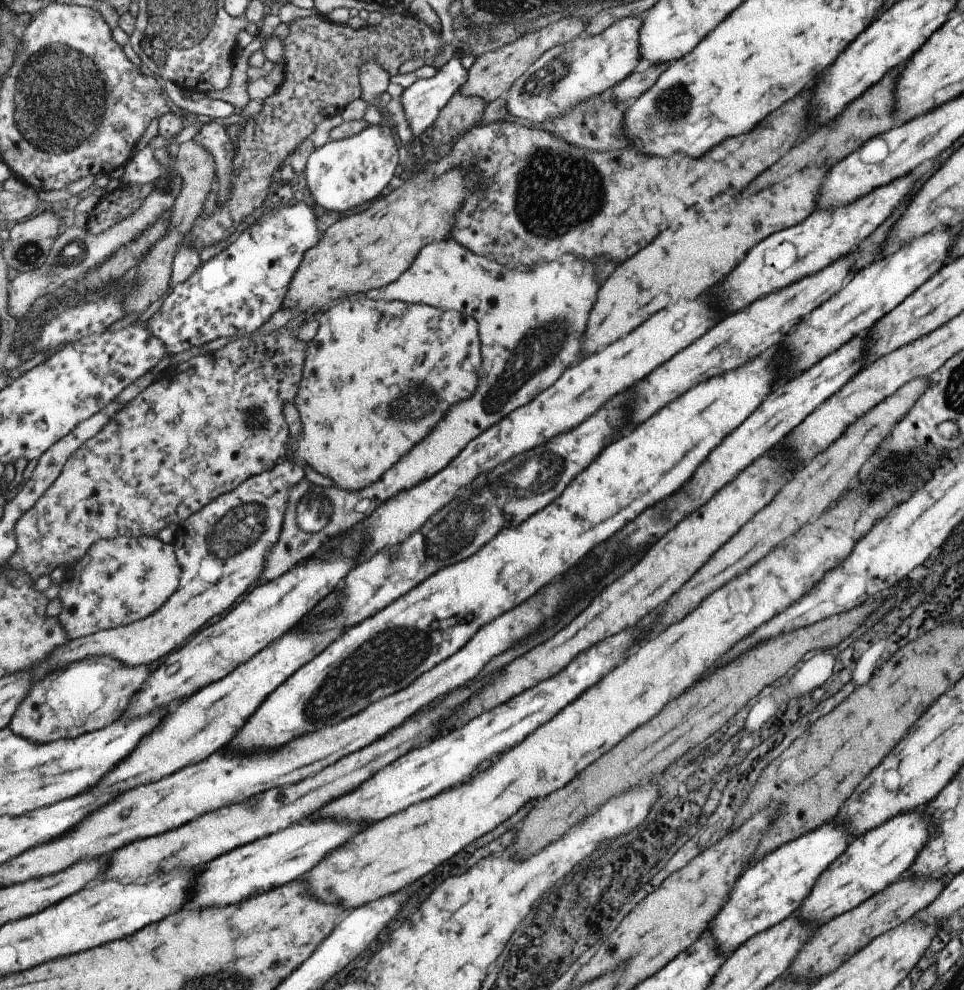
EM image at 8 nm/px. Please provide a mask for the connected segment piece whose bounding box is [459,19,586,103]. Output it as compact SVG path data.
M561 20L546 26L542 30L534 33L528 33L514 43L500 47L492 51L482 52L468 71L466 82L459 88L459 93L465 97L480 97L487 103L500 98L513 84L515 80L528 70L536 60L547 50L566 44L568 39L578 36L580 30L586 22L581 20Z

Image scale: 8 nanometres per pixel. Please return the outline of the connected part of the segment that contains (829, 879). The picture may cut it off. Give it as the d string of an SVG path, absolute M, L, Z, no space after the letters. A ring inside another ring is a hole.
M900 813L869 833L852 838L846 850L818 877L810 894L801 902L797 915L804 921L825 925L851 911L875 894L886 890L906 875L929 837L924 814Z

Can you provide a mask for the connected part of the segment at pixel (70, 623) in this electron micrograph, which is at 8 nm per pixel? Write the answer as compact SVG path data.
M118 535L113 539L96 541L86 554L65 570L59 598L62 612L58 618L68 639L79 639L101 630L131 625L156 612L176 592L181 575L173 543L164 543L158 537Z

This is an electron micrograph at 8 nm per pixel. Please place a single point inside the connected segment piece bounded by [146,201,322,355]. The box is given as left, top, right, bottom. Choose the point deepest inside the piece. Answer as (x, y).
(233, 294)

